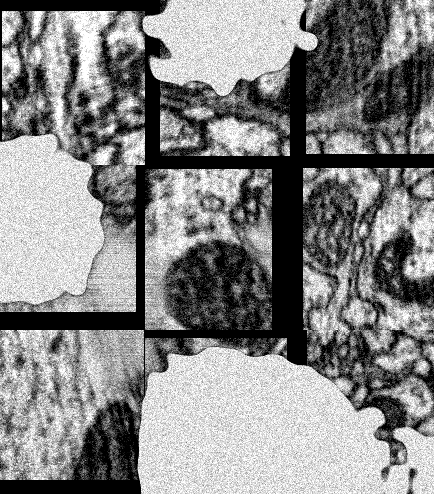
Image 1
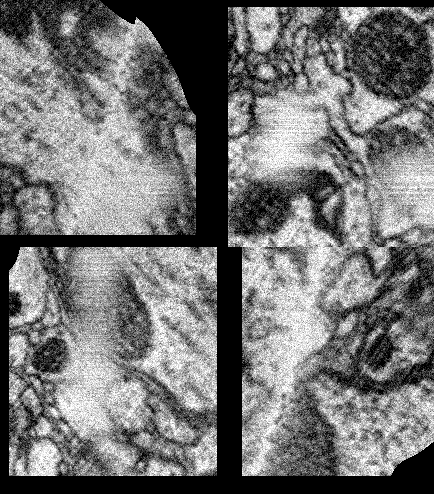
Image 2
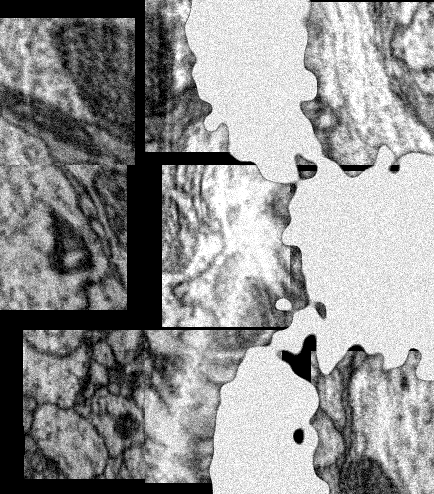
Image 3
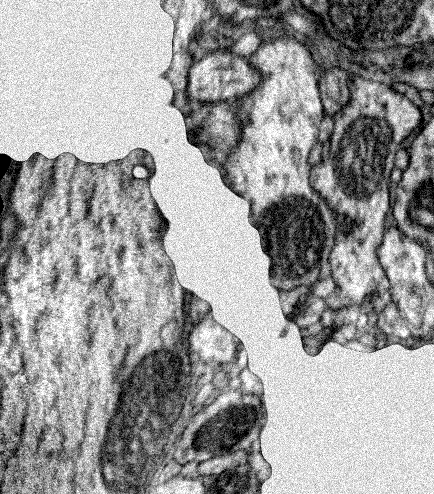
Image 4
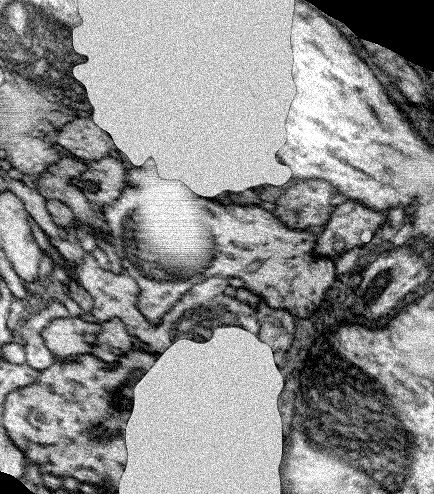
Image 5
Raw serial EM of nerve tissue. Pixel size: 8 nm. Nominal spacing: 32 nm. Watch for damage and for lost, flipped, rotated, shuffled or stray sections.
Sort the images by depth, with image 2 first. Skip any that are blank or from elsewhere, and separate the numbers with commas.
2, 1, 5, 3, 4

